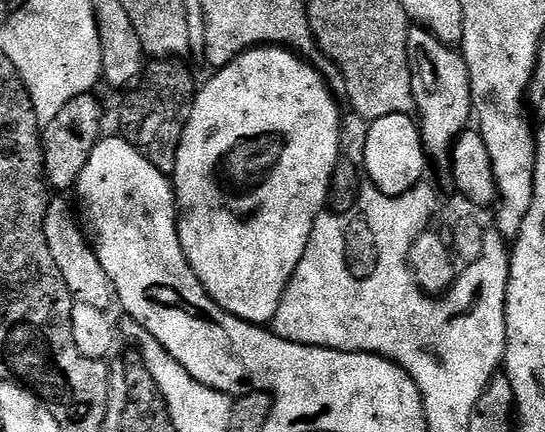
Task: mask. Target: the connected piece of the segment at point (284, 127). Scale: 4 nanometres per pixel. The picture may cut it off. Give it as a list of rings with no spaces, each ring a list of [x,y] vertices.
[[[255,46],[253,50],[245,50],[239,58],[214,72],[214,75],[207,80],[206,87],[203,90],[201,87],[197,91],[190,119],[180,140],[176,168],[172,175],[174,201],[178,208],[178,235],[180,244],[184,248],[184,256],[192,272],[196,272],[208,296],[212,296],[212,300],[216,300],[220,308],[224,308],[240,320],[255,324],[270,324],[278,315],[280,300],[296,272],[296,264],[300,264],[304,248],[308,248],[314,222],[326,206],[332,172],[340,161],[338,149],[342,146],[342,114],[338,110],[341,110],[339,103],[334,101],[326,81],[313,65],[294,51],[281,46]]]

